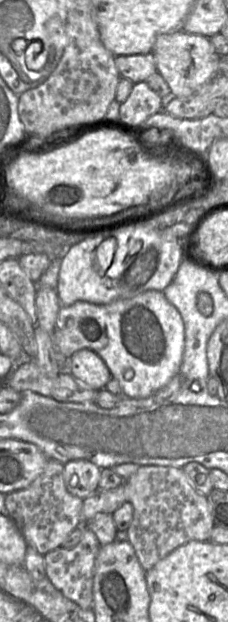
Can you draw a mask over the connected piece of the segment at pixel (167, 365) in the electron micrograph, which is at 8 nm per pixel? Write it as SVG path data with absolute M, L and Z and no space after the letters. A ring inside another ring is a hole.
M148 290L133 298L119 299L105 305L78 301L70 306L62 306L58 313L53 342L55 349L66 359L81 349L94 351L106 363L112 377L118 380L123 396L142 399L166 386L179 372L185 350L185 330L179 311L167 300L163 291ZM128 370L134 372L131 379L125 376Z

